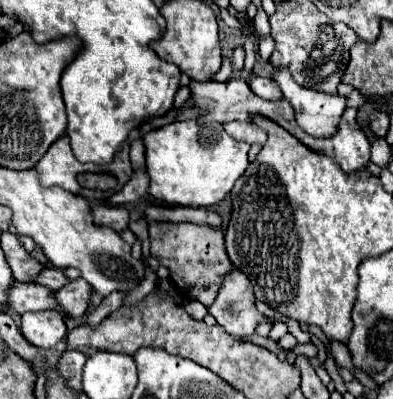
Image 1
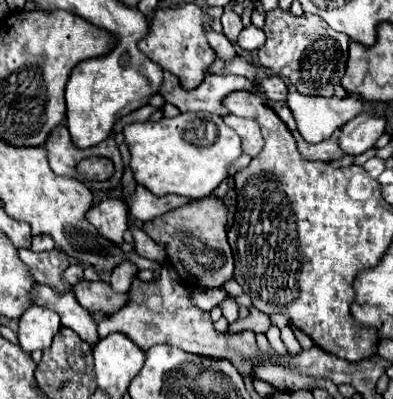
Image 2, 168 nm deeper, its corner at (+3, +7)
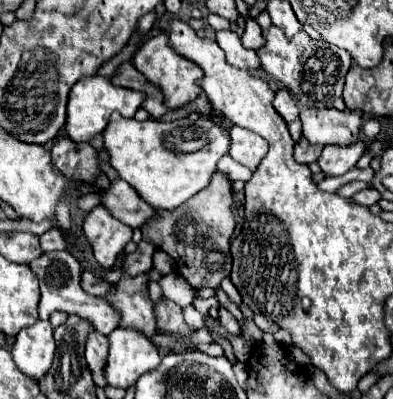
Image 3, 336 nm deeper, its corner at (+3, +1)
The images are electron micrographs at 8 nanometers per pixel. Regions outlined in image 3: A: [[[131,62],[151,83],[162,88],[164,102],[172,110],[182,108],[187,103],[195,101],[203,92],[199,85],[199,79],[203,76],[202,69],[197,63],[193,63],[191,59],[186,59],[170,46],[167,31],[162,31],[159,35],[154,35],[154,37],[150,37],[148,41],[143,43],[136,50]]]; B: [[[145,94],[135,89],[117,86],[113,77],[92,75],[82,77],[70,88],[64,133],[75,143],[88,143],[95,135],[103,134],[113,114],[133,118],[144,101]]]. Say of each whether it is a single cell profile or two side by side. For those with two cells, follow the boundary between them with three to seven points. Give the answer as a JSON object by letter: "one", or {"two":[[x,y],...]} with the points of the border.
{"A":"one","B":"one"}

